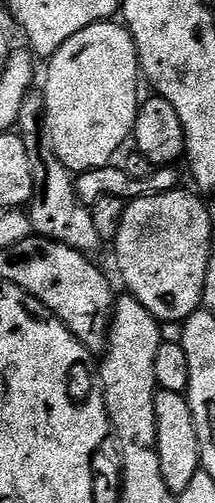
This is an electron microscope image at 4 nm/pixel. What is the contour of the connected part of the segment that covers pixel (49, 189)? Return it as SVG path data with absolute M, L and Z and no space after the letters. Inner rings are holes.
M39 89L29 90L26 100L22 100L18 133L30 156L30 172L34 172L34 192L26 210L33 231L41 238L61 242L75 250L93 252L92 250L101 249L102 243L94 229L92 211L78 200L74 175L64 167L54 152L46 120L46 100Z

